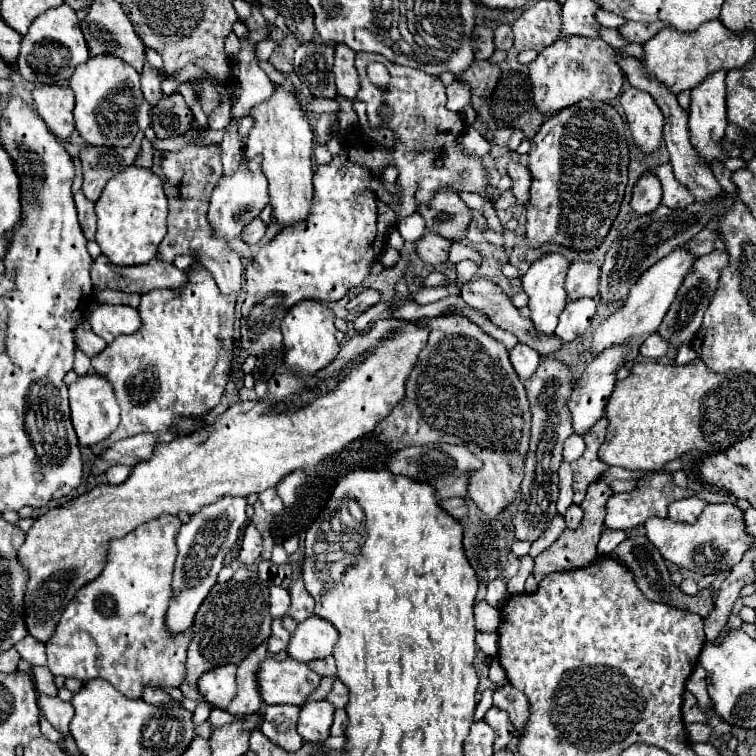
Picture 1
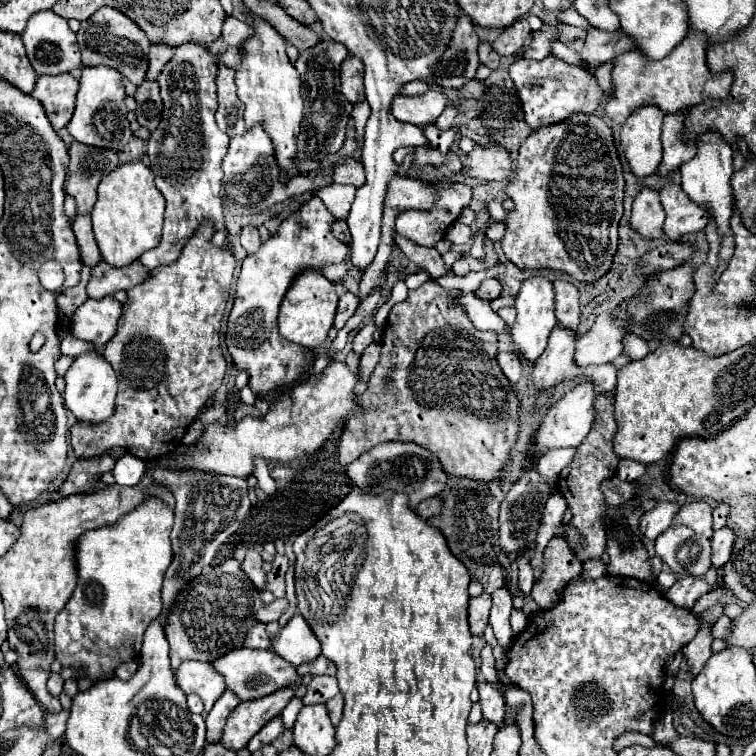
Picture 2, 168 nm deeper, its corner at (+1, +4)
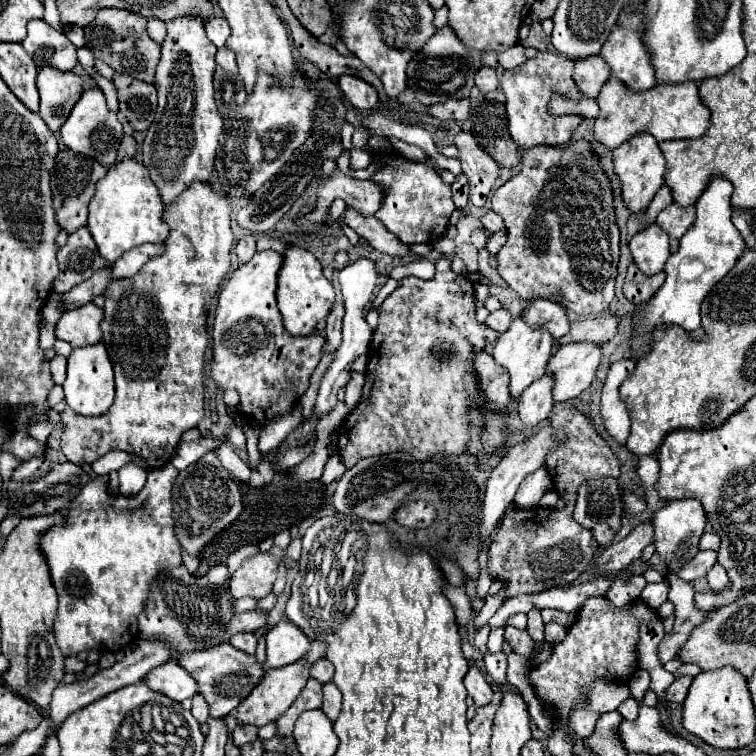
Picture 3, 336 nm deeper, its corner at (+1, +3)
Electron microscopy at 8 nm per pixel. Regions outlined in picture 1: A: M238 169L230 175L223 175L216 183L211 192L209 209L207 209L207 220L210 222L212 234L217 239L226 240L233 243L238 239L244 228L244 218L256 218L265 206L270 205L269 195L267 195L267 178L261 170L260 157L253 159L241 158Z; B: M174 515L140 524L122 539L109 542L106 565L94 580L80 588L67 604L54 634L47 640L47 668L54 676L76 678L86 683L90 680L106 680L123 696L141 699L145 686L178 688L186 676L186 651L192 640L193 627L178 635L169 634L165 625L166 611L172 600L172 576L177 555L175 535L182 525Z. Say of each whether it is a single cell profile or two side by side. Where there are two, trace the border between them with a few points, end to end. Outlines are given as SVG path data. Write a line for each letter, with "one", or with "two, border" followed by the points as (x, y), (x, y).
A: one
B: one

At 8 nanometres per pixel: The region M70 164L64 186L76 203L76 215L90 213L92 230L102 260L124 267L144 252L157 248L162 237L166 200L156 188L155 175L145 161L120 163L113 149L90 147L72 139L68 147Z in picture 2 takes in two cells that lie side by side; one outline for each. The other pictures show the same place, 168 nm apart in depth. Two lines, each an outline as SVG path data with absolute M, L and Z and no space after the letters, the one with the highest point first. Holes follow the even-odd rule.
M72 139L68 147L70 164L67 167L67 179L64 186L66 195L71 195L76 203L76 215L91 213L98 196L98 186L101 180L120 166L119 153L113 149L90 147Z
M145 161L120 163L98 186L98 196L91 209L92 230L102 260L124 267L138 260L144 252L157 248L162 237L166 200L156 188L155 175Z

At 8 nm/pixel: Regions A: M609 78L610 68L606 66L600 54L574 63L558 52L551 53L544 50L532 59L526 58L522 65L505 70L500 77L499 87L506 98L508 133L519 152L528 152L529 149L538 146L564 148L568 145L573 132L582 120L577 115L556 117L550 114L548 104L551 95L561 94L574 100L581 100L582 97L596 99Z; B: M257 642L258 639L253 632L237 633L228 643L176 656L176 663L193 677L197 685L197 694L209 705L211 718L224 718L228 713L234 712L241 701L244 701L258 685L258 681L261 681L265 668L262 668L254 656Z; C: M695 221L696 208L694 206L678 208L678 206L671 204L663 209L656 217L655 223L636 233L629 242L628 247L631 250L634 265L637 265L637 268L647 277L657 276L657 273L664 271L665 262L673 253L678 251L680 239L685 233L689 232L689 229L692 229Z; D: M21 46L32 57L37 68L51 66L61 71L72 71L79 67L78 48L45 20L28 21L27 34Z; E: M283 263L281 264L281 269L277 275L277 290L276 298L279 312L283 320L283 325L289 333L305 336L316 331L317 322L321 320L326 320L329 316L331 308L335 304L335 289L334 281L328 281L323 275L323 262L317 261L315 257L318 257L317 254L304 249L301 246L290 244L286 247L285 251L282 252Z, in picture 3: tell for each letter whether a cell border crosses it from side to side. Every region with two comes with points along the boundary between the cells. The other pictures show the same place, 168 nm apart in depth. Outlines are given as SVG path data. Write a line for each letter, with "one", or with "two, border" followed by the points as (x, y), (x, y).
A: two, border (575, 63), (571, 72), (572, 81), (582, 96)
B: two, border (228, 643), (241, 651), (253, 655)
C: two, border (655, 222), (668, 237), (669, 250), (672, 253)
D: one
E: one

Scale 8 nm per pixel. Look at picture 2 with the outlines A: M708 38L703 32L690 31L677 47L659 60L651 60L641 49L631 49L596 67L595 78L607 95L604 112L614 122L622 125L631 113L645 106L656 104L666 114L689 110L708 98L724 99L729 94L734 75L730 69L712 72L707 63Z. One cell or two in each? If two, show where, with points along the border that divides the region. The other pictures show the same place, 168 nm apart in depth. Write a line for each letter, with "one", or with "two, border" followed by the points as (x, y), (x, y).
A: two, border (613, 61), (611, 70), (612, 89), (611, 93), (607, 96)

